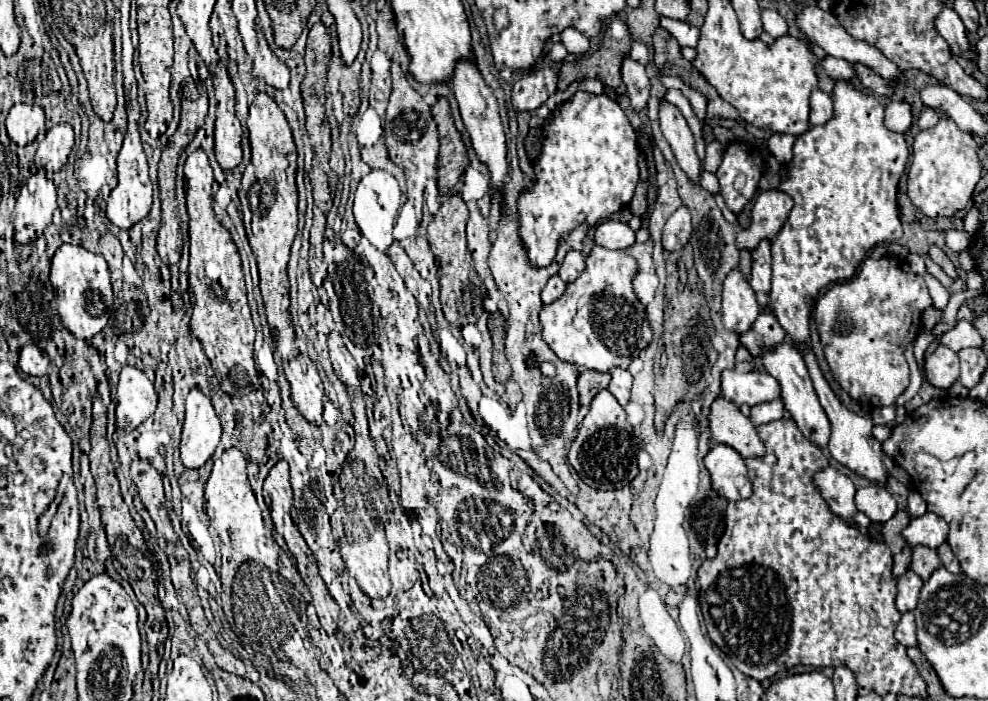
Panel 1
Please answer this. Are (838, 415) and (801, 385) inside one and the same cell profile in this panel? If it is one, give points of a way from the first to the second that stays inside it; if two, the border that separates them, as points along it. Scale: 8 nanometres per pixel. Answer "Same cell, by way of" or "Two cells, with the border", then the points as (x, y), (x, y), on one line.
Two cells, with the border (795, 347), (805, 362), (806, 370), (809, 372), (815, 393), (830, 421), (831, 436), (829, 444), (825, 449)

